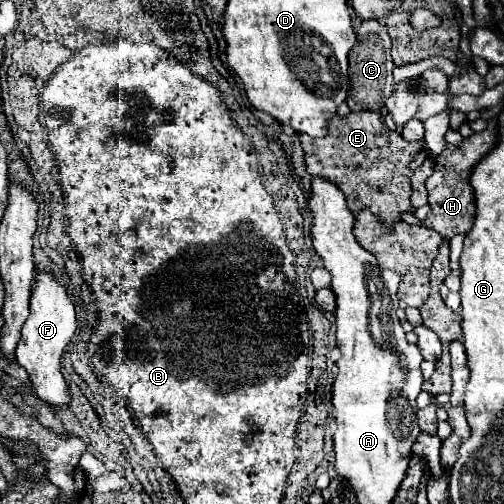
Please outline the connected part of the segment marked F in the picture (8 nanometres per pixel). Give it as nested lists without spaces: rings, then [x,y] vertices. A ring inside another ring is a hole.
[[[36,270],[30,294],[30,316],[22,326],[22,338],[16,346],[16,362],[28,372],[38,398],[50,406],[68,406],[68,386],[60,372],[60,358],[66,344],[72,340],[74,330],[74,304],[68,300],[66,288],[56,282],[56,276],[50,270]]]

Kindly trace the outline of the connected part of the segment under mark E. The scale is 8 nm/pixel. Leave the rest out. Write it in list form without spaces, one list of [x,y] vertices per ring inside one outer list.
[[[362,110],[362,112],[352,112],[346,118],[340,118],[336,114],[336,118],[330,120],[330,134],[326,138],[310,138],[300,134],[300,142],[306,152],[308,174],[326,178],[328,182],[336,184],[346,194],[346,204],[352,214],[370,210],[388,230],[394,230],[394,222],[402,220],[402,214],[416,214],[416,208],[410,202],[408,172],[418,168],[428,158],[430,152],[424,140],[406,140],[400,132],[390,130],[384,122],[382,112]]]

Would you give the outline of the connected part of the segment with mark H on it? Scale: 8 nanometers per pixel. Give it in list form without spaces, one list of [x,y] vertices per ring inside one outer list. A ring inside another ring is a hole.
[[[494,126],[486,128],[484,132],[472,134],[464,138],[460,144],[452,146],[448,144],[444,152],[436,158],[434,174],[426,180],[426,190],[428,190],[428,204],[430,204],[430,214],[426,216],[424,224],[426,228],[436,230],[444,238],[452,238],[460,232],[468,232],[472,228],[472,222],[476,218],[476,202],[474,202],[474,190],[470,186],[470,174],[474,166],[498,144],[498,130]]]

